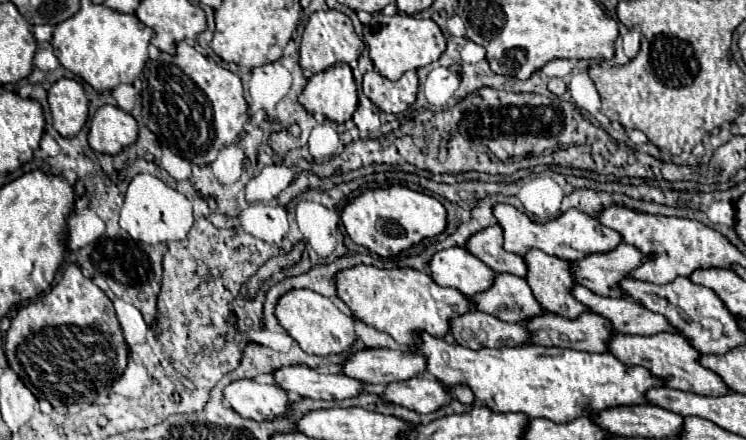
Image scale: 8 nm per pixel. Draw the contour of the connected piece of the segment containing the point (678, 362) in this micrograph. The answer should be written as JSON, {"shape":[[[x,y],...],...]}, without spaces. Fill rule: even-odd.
{"shape":[[[661,332],[661,334],[655,334],[655,336],[615,334],[615,336],[609,338],[607,348],[623,364],[647,368],[655,378],[663,380],[663,386],[667,386],[667,388],[703,394],[703,396],[719,396],[719,394],[729,390],[719,376],[715,376],[711,370],[703,368],[697,362],[699,352],[695,348],[691,348],[691,344],[681,334],[671,334],[671,332]]]}

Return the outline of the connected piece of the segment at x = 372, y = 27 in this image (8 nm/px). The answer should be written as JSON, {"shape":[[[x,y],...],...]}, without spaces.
{"shape":[[[375,12],[371,24],[365,26],[363,38],[369,46],[369,56],[375,70],[379,70],[389,80],[399,80],[407,70],[419,70],[439,60],[439,56],[447,48],[447,38],[431,18],[417,18],[403,12],[397,12],[393,16]]]}

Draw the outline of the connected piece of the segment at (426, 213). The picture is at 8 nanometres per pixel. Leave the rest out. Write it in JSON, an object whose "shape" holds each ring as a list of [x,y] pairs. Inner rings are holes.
{"shape":[[[395,184],[387,188],[373,188],[361,192],[357,198],[353,198],[341,208],[341,220],[353,242],[369,248],[373,254],[389,258],[393,254],[399,254],[401,250],[411,248],[423,238],[441,234],[447,224],[447,212],[437,198]],[[377,218],[385,218],[383,230],[377,230]]]}

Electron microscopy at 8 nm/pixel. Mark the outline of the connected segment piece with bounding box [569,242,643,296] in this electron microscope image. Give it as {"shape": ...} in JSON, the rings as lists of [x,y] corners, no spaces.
{"shape":[[[621,242],[607,252],[587,254],[581,260],[569,262],[569,270],[577,284],[583,284],[599,296],[623,296],[617,288],[619,280],[643,262],[643,254],[637,248]]]}

